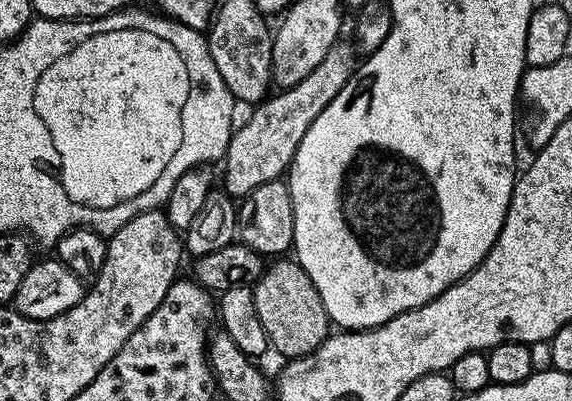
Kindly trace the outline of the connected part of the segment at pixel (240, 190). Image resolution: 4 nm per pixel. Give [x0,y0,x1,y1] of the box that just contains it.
[222,42,357,198]

